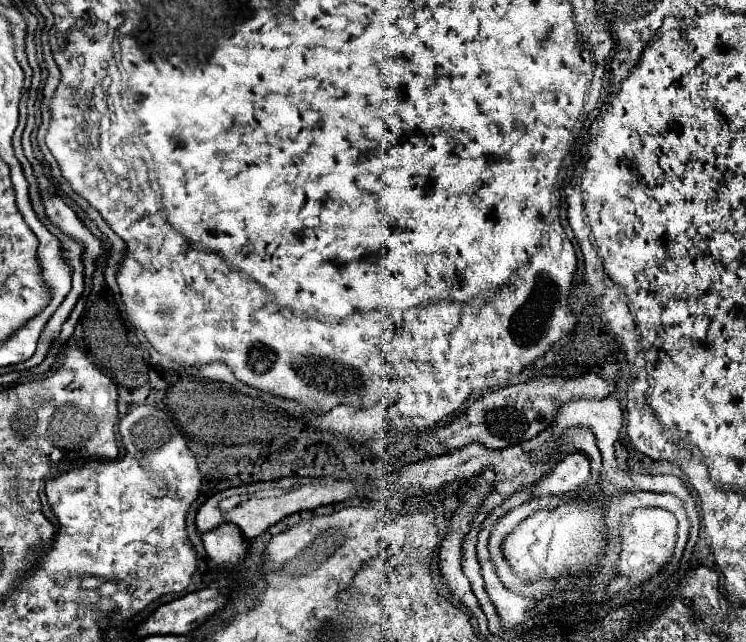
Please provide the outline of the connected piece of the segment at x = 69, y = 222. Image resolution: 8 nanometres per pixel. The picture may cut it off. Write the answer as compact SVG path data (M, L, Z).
M38 181L40 185L40 197L44 203L44 213L48 219L62 229L68 237L72 237L76 243L84 247L82 253L82 265L84 265L84 277L86 277L86 291L90 291L90 277L94 273L94 259L100 255L102 247L100 241L82 225L78 215L58 197L52 195L52 183L50 181Z

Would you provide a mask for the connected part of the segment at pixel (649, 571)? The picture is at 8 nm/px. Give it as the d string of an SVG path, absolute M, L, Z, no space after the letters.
M644 507L634 509L630 515L622 517L620 521L620 559L618 559L618 573L616 577L606 585L608 597L624 589L626 585L638 585L646 579L650 579L654 573L662 569L662 565L672 557L674 545L676 545L676 527L678 521L672 513L658 507Z

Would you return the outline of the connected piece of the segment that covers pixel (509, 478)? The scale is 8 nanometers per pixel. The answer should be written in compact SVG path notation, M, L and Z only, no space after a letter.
M552 429L542 431L540 435L536 435L534 439L530 439L524 445L516 445L516 447L506 447L504 451L490 451L488 457L488 465L496 471L496 483L494 483L494 491L492 491L492 501L484 501L484 513L488 515L496 505L500 505L502 501L506 501L508 497L512 497L514 493L518 493L524 487L534 485L536 481L540 481L544 477L544 473L548 475L554 465L558 465L566 455L570 453L584 453L590 459L590 467L592 467L592 475L600 477L600 469L602 469L602 457L600 451L596 447L596 439L592 435L590 429L570 429L568 433L564 433L562 439L552 439L550 435Z

